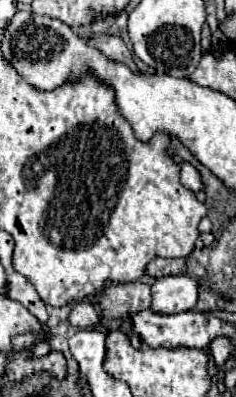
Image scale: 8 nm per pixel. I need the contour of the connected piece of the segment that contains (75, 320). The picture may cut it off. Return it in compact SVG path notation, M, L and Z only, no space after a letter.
M80 301L80 303L76 303L74 309L70 311L68 321L70 321L72 327L80 327L80 329L84 329L84 327L94 327L94 325L98 325L98 313L94 311L94 307L92 307L90 303Z

